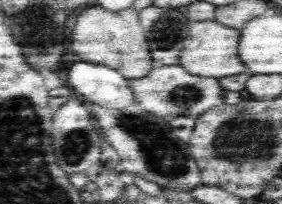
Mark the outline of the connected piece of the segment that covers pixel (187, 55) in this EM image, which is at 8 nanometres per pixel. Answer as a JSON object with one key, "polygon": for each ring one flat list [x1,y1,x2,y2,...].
{"polygon":[[212,20,191,22,188,26,188,38,184,40,184,50,180,54,180,66,194,76,206,76,206,78,226,78,242,74,246,72,246,68,238,58,238,42,240,42,240,32,234,28,226,28]]}

